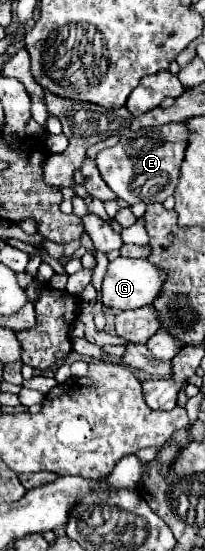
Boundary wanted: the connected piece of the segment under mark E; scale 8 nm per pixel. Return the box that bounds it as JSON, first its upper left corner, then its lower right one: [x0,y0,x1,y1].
[98,123,186,205]

